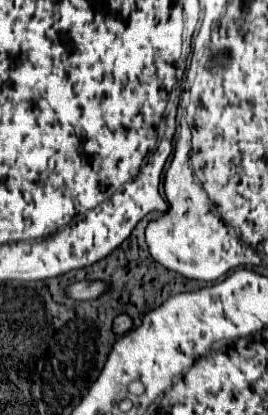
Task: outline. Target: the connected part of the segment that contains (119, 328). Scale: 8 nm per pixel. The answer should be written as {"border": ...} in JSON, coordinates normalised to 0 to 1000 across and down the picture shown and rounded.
{"border":[[[433,761],[418,786],[425,786],[425,790],[418,790],[418,800],[425,800],[425,805],[440,805],[440,810],[455,810],[455,805],[470,805],[470,800],[493,790],[493,771],[485,771],[478,761]]]}

